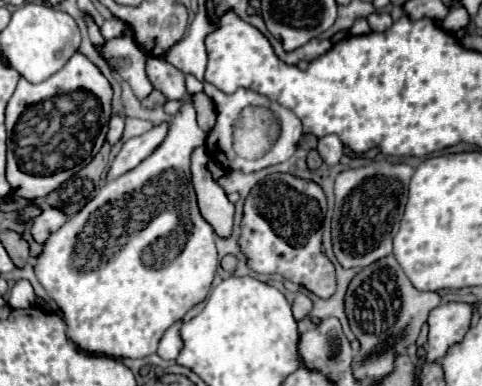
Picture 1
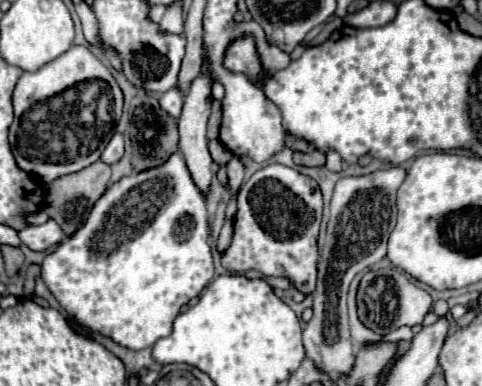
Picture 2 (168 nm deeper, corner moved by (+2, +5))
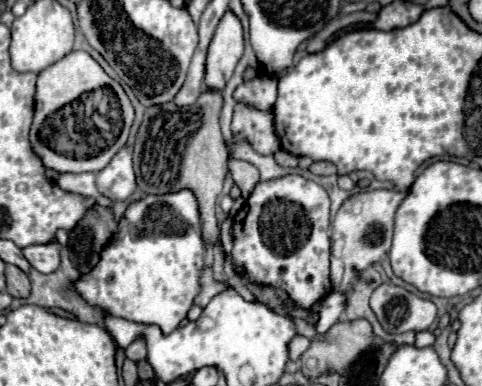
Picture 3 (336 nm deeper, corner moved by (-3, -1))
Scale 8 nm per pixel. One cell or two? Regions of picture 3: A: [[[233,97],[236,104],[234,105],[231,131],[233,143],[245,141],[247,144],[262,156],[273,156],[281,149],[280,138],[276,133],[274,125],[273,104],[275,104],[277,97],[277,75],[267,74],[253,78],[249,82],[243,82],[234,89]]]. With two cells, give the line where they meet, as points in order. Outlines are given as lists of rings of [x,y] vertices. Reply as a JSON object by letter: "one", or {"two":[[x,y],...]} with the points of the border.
{"A":{"two":[[236,101],[240,100],[251,103],[262,109],[272,109]]}}

